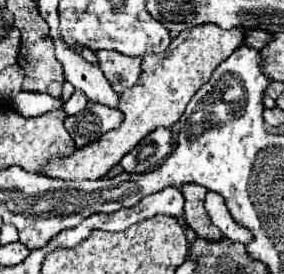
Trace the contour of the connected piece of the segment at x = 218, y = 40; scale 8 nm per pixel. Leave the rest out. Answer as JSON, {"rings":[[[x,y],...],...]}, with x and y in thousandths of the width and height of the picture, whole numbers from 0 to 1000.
{"rings":[[[690,95],[627,124],[585,190],[570,197],[507,197],[500,204],[500,270],[486,299],[437,328],[423,350],[415,401],[437,416],[437,445],[423,467],[373,482],[345,518],[303,526],[275,540],[261,562],[225,577],[183,577],[169,599],[148,606],[148,635],[211,657],[345,657],[366,650],[394,606],[408,606],[437,562],[451,562],[514,489],[542,482],[549,467],[606,467],[655,380],[669,372],[676,343],[704,328],[746,285],[746,263],[789,226],[838,168],[852,161],[852,102],[782,109],[768,95]]]}

